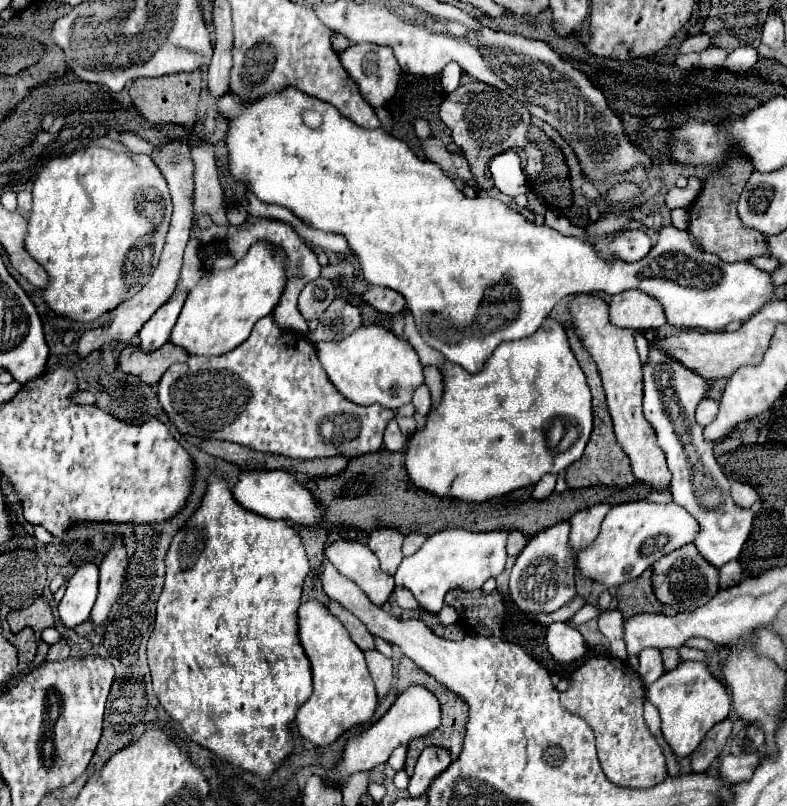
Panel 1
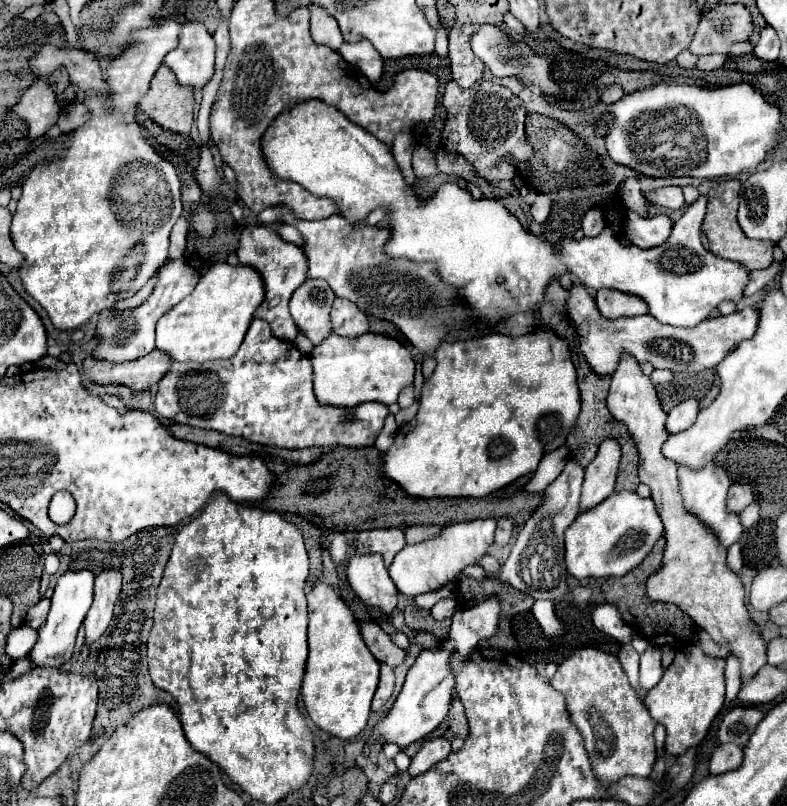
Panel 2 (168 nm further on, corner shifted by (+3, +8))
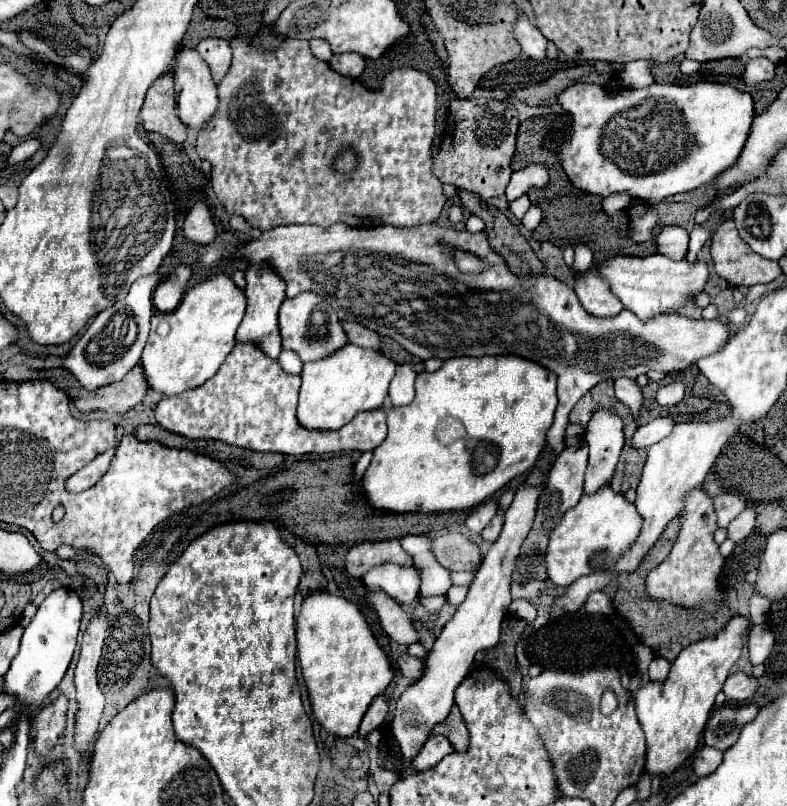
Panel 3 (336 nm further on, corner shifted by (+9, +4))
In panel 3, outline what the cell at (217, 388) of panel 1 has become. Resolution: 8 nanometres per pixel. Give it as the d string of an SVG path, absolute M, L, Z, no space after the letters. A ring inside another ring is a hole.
M236 344L234 352L226 356L224 364L220 370L206 382L202 388L190 390L182 396L174 398L164 398L156 406L156 422L174 434L180 434L184 438L192 440L220 440L226 444L234 444L246 450L254 452L278 452L278 454L288 454L288 456L304 456L312 452L338 452L338 450L374 450L382 440L386 438L386 412L384 410L370 410L370 412L360 412L342 426L340 430L332 432L310 432L302 428L296 420L296 404L298 404L298 388L300 388L300 376L290 376L282 372L278 360L270 360L268 356L262 354L262 350L254 348L254 344Z

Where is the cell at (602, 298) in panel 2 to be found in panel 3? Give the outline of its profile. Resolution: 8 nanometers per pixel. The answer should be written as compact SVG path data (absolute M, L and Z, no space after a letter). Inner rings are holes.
M588 270L586 276L576 276L574 290L586 312L594 316L606 318L622 312L622 302L614 296L610 284L592 270Z

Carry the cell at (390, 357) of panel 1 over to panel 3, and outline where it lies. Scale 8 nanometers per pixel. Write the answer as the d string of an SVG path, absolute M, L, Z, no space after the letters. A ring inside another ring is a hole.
M346 344L342 352L336 352L326 360L304 364L300 374L302 386L296 410L298 424L308 430L340 430L358 412L376 410L382 406L394 372L396 364L388 356L380 352L362 350L354 344Z

